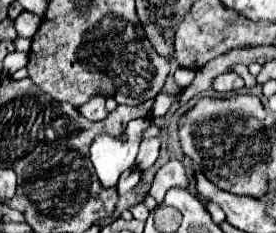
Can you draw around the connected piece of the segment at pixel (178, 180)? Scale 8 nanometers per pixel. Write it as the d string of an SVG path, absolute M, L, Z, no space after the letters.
M171 160L171 162L163 164L157 170L157 174L155 174L153 182L151 182L151 188L149 188L149 196L153 196L157 200L157 204L161 204L167 190L185 188L187 184L189 184L189 180L187 180L183 164L179 160Z

